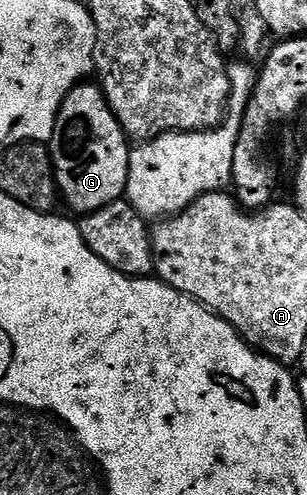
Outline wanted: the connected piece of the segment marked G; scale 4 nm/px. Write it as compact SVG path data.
M76 83L65 95L49 148L62 200L79 215L97 211L126 194L132 146L98 84Z

